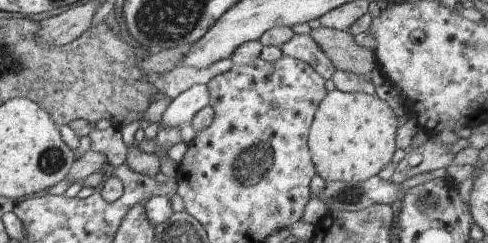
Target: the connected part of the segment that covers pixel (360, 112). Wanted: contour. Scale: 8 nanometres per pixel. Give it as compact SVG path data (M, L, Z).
M337 89L328 91L317 107L307 139L317 175L326 182L361 182L377 176L397 150L400 120L381 96Z

